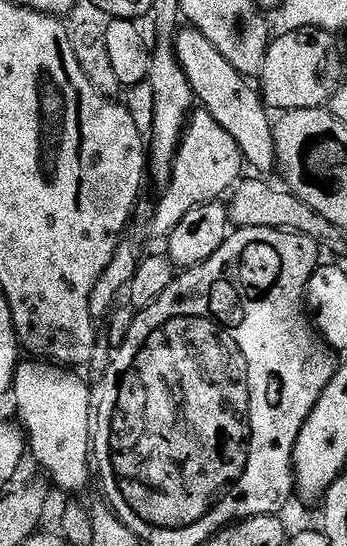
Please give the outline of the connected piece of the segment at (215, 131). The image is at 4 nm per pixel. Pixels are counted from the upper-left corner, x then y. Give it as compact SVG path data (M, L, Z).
M203 108L197 109L188 119L172 170L172 180L163 187L161 194L164 195L152 214L153 228L161 236L167 236L179 224L182 216L186 216L186 212L205 206L207 202L223 199L223 194L227 195L241 181L240 169L245 169L245 166L244 154L234 142L234 136L230 136L230 132L226 132L226 128L222 128L214 116L210 116Z

